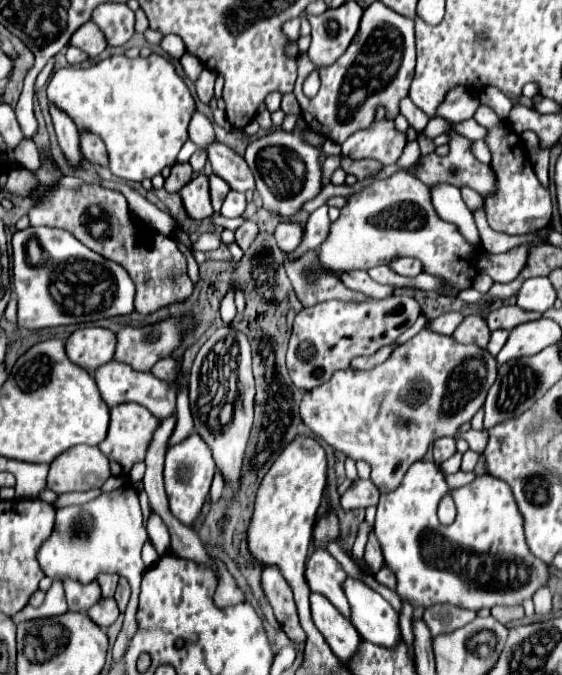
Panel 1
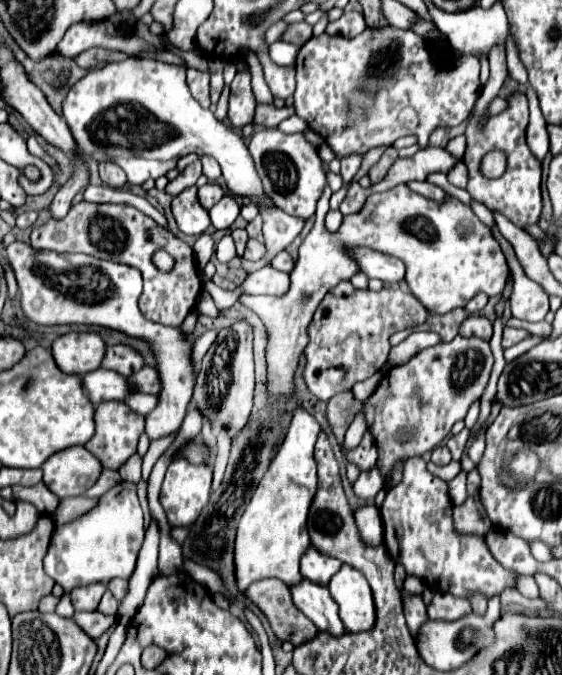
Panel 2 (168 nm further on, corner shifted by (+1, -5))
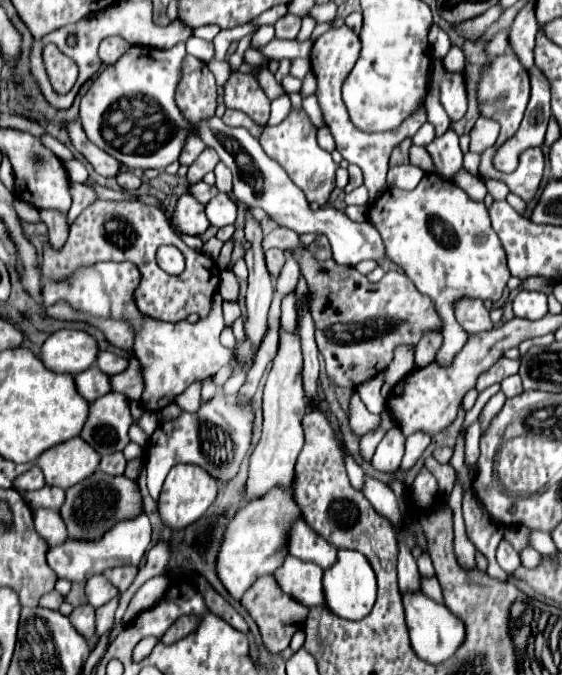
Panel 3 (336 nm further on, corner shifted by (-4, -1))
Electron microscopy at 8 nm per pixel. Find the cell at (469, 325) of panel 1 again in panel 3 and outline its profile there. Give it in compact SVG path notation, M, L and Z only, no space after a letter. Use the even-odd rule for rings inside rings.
M460 298L454 304L454 316L468 334L478 334L494 328L484 302L478 298Z

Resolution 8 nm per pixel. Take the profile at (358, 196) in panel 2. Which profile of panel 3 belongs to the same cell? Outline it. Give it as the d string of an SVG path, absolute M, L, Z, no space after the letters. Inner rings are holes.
M364 185L360 186L360 188L356 188L356 190L352 190L352 192L350 193L347 193L344 198L344 201L347 206L366 206L368 204L368 200L368 190Z

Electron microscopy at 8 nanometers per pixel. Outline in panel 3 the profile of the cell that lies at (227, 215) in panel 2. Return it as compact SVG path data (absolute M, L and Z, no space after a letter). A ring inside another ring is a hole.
M218 194L206 206L206 216L212 226L222 228L226 224L234 224L236 220L236 202L228 194Z

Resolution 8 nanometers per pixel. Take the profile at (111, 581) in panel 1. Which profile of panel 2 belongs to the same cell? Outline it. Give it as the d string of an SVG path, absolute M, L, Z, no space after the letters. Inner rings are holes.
M109 590L103 594L101 602L99 602L99 612L103 614L117 614L117 608L119 608L119 602L113 598L113 594L109 594Z

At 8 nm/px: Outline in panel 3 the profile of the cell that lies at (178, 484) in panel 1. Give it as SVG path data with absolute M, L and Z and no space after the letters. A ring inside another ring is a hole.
M178 464L172 466L172 470L166 476L166 482L162 486L162 492L158 496L158 514L160 520L172 528L172 530L182 530L190 526L190 522L196 522L214 502L218 492L218 482L206 474L206 470L194 466L194 464Z

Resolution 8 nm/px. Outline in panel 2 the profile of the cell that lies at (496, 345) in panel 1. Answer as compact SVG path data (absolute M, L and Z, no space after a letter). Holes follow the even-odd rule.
M505 328L503 330L503 340L501 340L501 348L505 350L505 348L509 348L509 346L513 346L513 344L517 344L517 342L521 342L525 336L527 336L529 332L527 330L517 330L517 328Z

